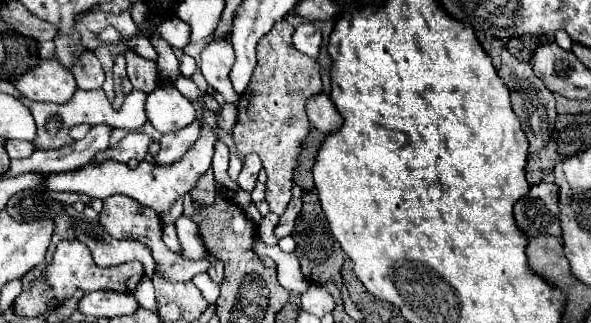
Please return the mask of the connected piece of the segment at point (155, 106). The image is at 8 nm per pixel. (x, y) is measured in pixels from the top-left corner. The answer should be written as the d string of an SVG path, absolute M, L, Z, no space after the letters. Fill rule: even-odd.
M160 86L146 98L146 116L160 134L168 134L192 124L196 108L174 86Z

